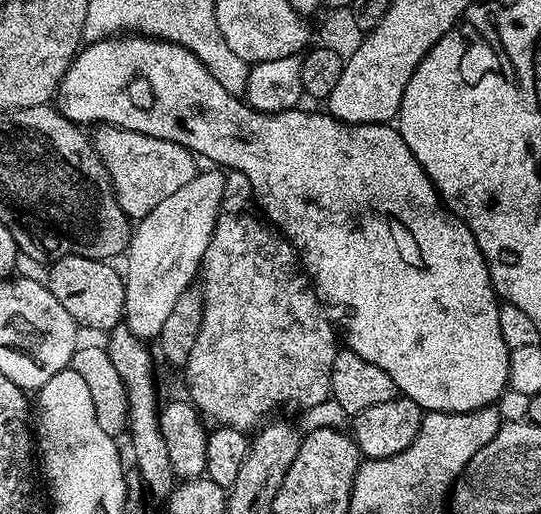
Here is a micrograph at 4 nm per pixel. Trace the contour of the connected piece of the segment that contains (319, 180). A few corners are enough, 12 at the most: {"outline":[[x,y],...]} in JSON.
{"outline":[[185,47],[57,105],[249,175],[346,348],[432,413],[508,388],[500,298],[394,124],[258,113]]}

